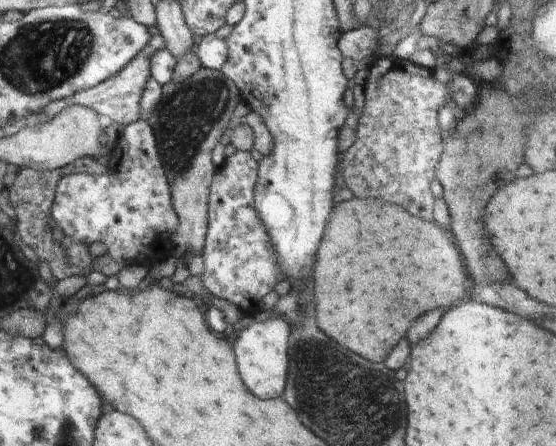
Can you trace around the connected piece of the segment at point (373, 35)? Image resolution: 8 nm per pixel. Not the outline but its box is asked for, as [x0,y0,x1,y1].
[338,26,379,61]

